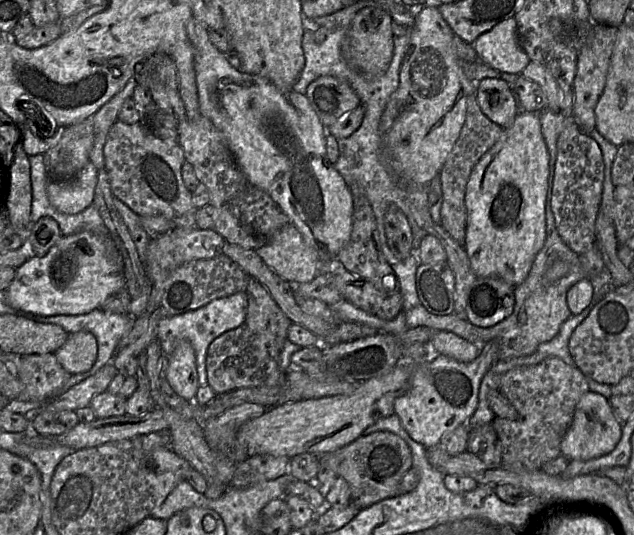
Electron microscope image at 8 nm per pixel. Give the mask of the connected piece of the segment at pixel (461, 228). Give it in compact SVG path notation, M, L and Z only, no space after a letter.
M476 94L469 96L467 100L466 119L458 140L440 171L442 189L442 205L440 220L442 226L457 241L465 247L467 230L467 211L465 195L467 183L471 172L480 158L491 149L500 139L504 128L491 121L481 110Z

